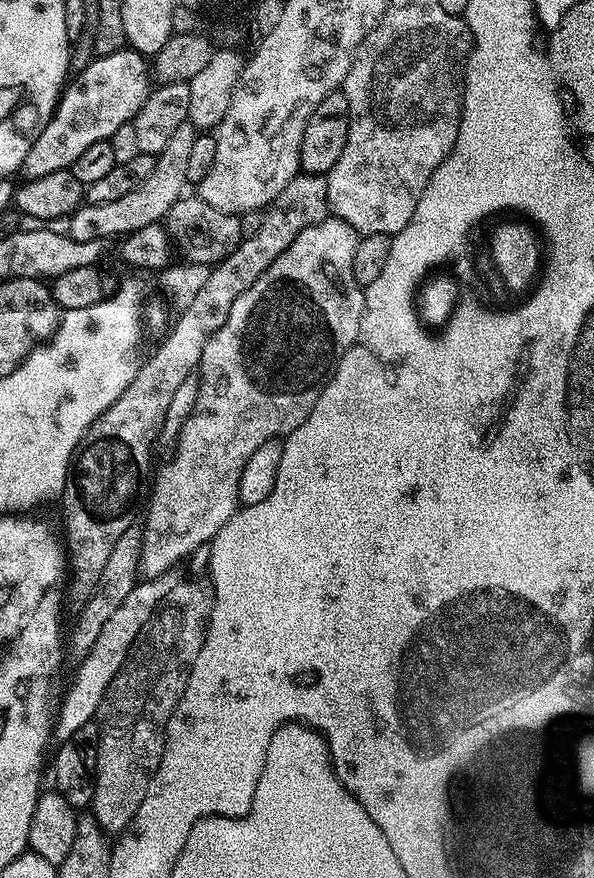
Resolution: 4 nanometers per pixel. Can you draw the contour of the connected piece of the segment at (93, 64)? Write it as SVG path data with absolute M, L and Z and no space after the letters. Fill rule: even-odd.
M126 46L120 52L93 58L84 69L77 71L71 77L70 83L60 93L60 99L50 122L44 127L42 134L38 134L34 146L30 146L30 154L26 154L22 169L23 175L33 180L42 178L42 174L54 174L54 170L71 169L72 164L78 162L80 155L90 146L94 146L94 142L109 140L114 130L118 130L118 126L132 123L138 110L142 110L148 93L153 87L154 76L150 71L149 61L131 47Z

